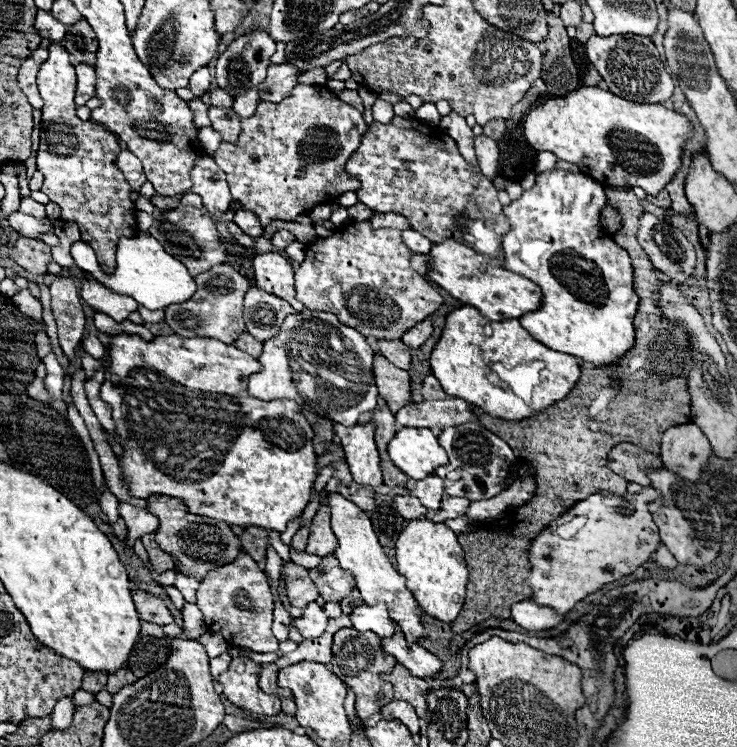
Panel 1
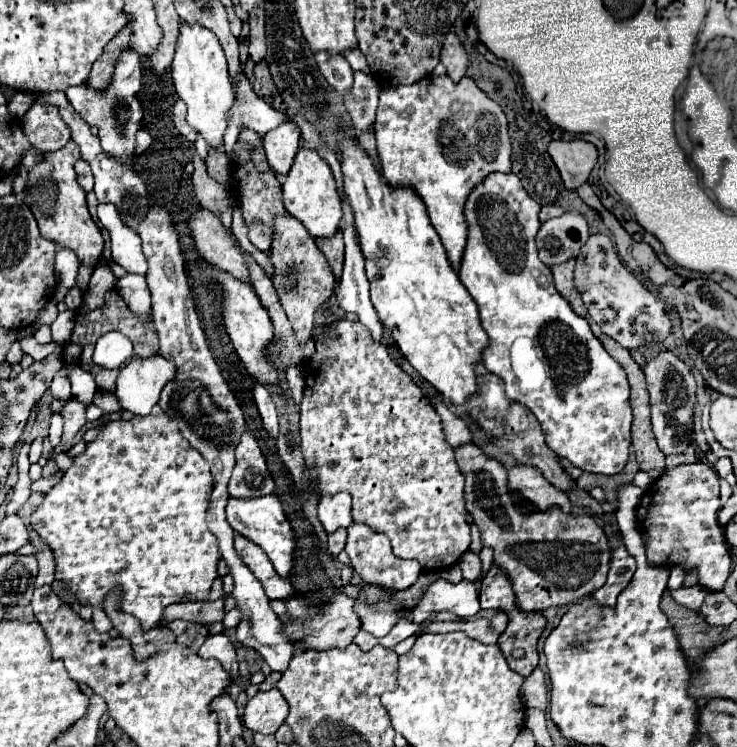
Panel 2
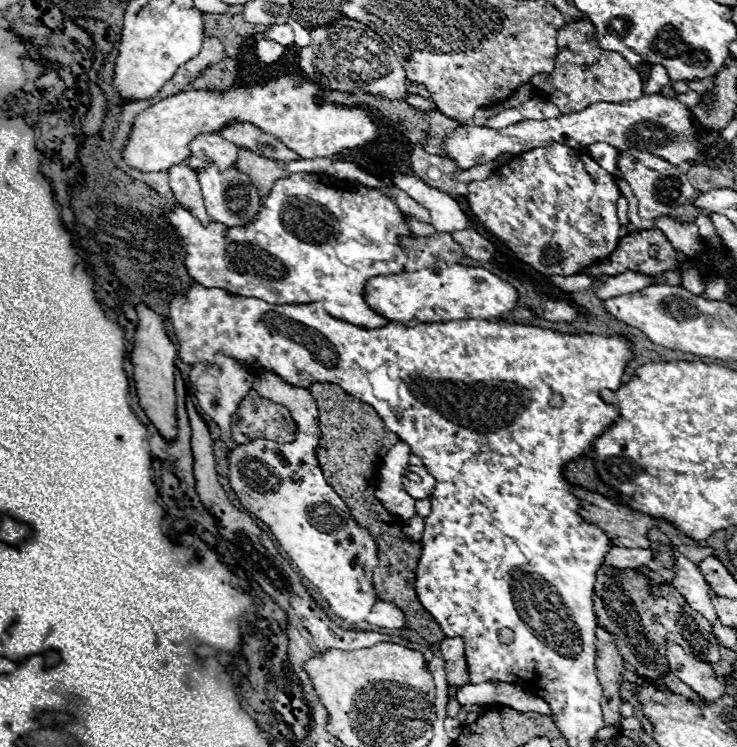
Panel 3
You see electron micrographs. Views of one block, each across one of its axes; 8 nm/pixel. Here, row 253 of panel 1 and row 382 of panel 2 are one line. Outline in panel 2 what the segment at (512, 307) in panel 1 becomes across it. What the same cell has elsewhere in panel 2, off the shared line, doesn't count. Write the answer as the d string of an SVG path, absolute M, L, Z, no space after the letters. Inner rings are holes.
M350 134L342 138L338 148L338 158L342 168L342 180L344 180L342 196L350 202L350 208L354 212L354 228L364 258L390 260L386 264L376 264L376 262L366 264L366 276L370 282L370 300L378 312L380 322L388 326L386 330L394 338L398 350L412 364L412 368L424 380L428 380L444 398L450 398L452 404L464 406L464 400L470 394L474 394L478 388L474 364L480 362L482 348L488 344L488 336L480 326L476 302L460 282L458 272L452 268L448 254L428 220L422 198L412 188L390 186L382 176L382 172L374 166L368 152Z

